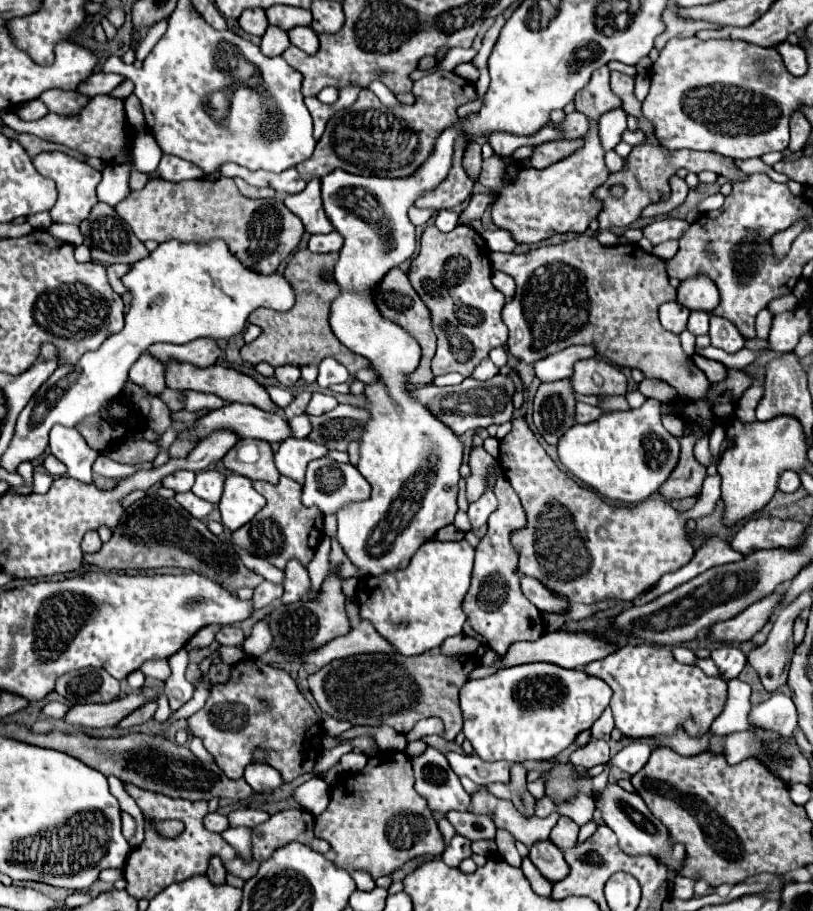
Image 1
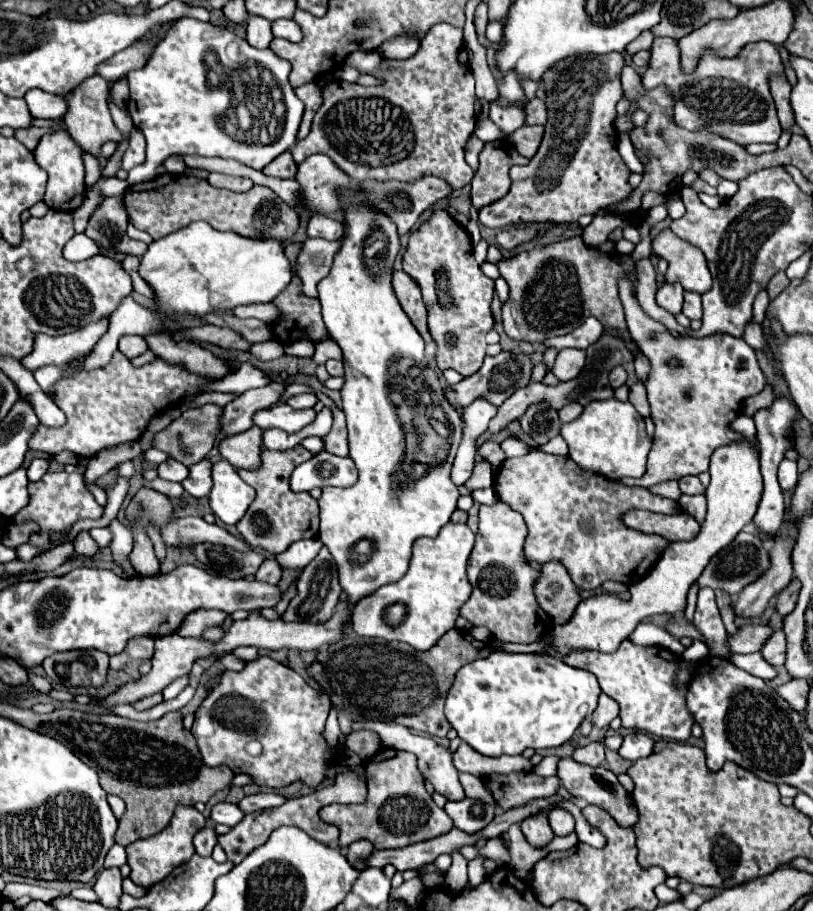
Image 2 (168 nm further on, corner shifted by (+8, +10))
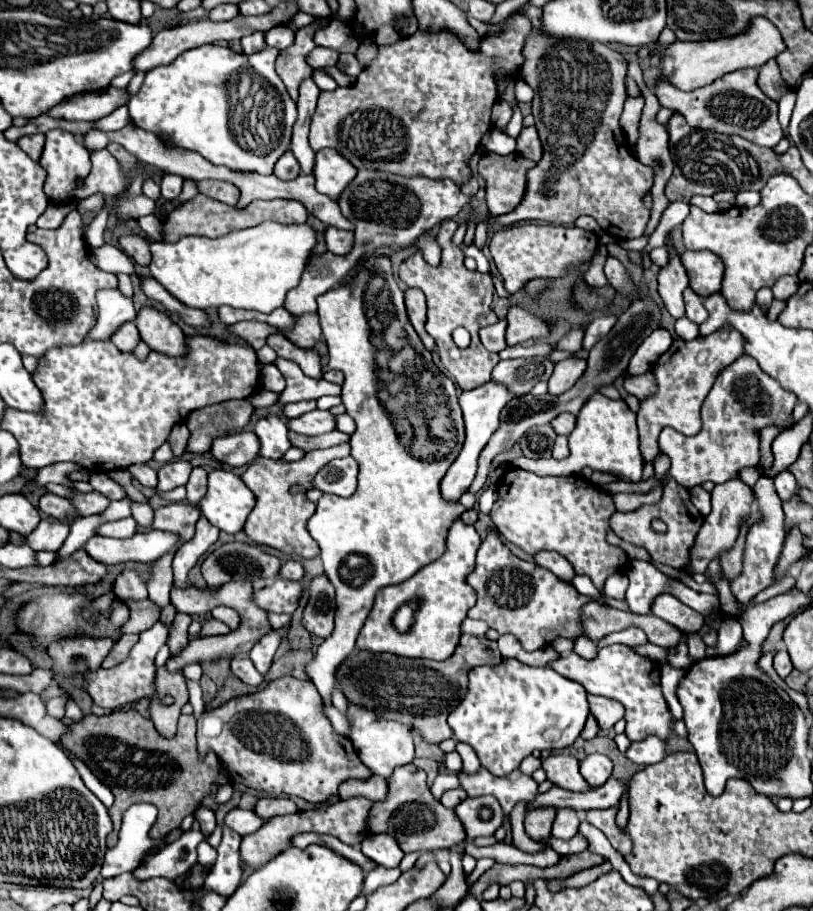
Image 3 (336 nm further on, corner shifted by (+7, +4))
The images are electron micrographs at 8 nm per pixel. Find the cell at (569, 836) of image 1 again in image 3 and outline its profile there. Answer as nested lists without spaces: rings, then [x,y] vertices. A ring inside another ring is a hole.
[[[558,810],[556,820],[552,824],[552,836],[560,840],[570,840],[576,836],[578,826],[580,826],[580,820],[574,810]]]

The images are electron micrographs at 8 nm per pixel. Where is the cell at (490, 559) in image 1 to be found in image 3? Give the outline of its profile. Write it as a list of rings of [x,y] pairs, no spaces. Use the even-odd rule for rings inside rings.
[[[494,528],[488,530],[488,536],[478,548],[476,568],[468,576],[468,584],[478,594],[478,602],[468,612],[468,618],[484,620],[498,634],[516,636],[528,652],[548,646],[558,636],[576,638],[582,634],[578,626],[578,608],[590,602],[590,598],[582,596],[572,584],[550,574],[550,570],[514,556]]]

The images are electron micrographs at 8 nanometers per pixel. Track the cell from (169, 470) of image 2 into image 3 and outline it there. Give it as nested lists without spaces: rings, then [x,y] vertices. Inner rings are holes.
[[[172,460],[164,464],[158,472],[158,490],[172,490],[178,486],[184,486],[188,482],[188,476],[192,472],[192,464],[188,460]]]

